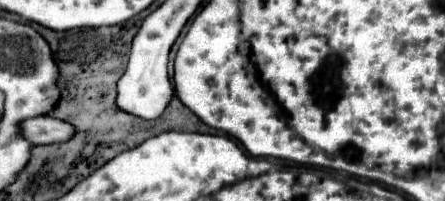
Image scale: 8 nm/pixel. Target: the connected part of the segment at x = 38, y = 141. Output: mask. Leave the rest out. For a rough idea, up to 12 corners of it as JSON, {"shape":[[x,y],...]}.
{"shape":[[40,115],[24,119],[20,133],[34,145],[60,143],[74,127]]}

